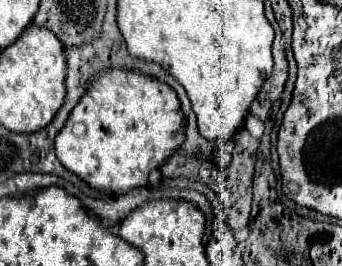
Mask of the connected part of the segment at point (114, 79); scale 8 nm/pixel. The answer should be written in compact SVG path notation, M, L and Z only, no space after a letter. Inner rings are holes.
M108 68L88 82L84 96L70 112L64 128L58 132L56 154L66 170L80 176L92 188L108 194L126 194L138 186L146 186L150 170L160 168L162 162L170 154L174 154L174 150L178 150L182 138L184 138L184 116L176 92L166 82L134 70ZM76 122L82 122L86 126L84 136L72 134L72 126Z

